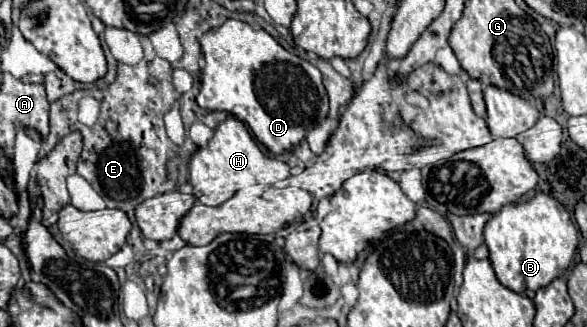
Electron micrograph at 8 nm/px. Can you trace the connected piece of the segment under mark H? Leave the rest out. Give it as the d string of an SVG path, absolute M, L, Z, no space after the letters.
M228 116L220 122L214 130L212 140L206 148L200 148L192 154L190 164L190 184L194 188L194 196L206 206L218 206L232 198L240 188L250 184L272 184L290 176L290 166L282 160L266 156L254 138L250 136L248 128L234 116Z

